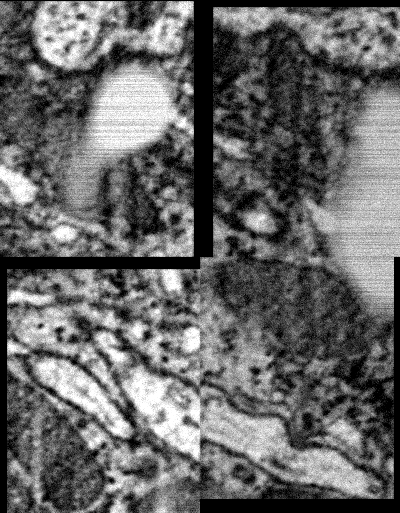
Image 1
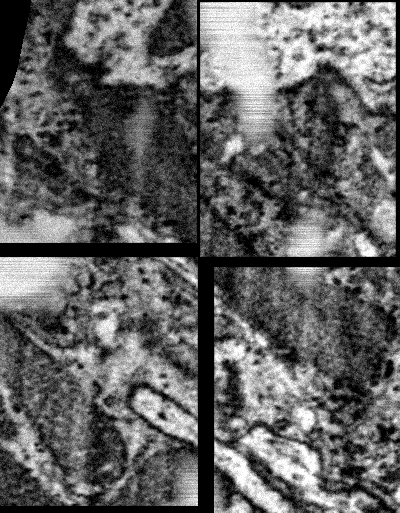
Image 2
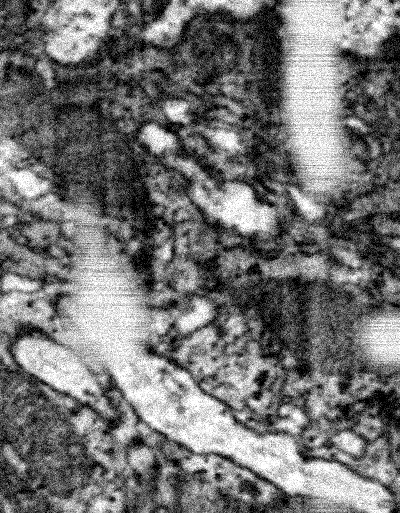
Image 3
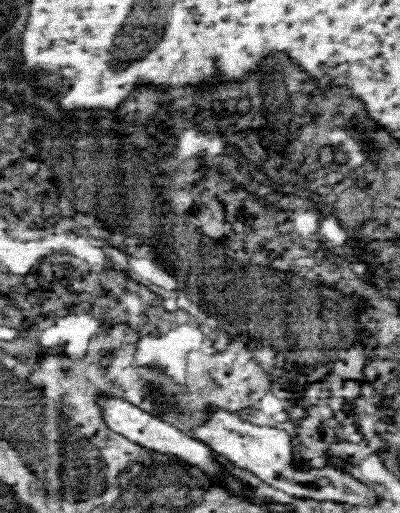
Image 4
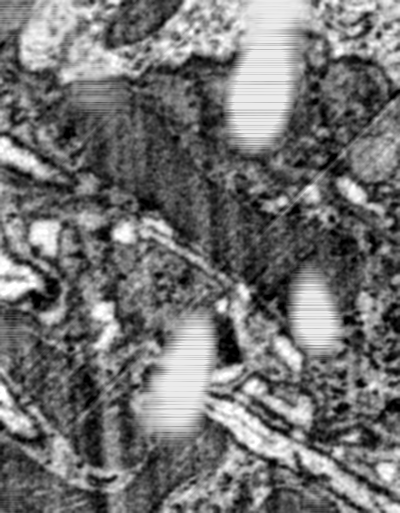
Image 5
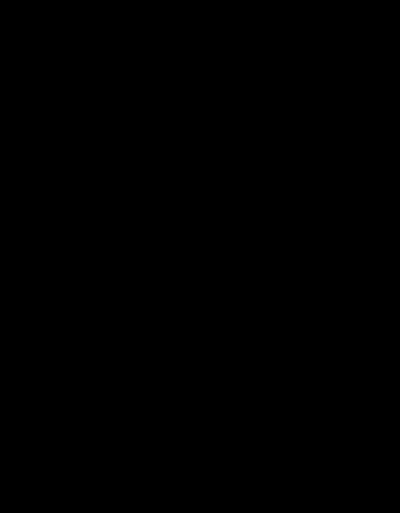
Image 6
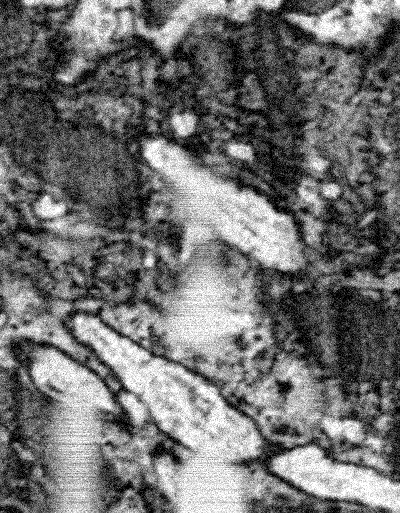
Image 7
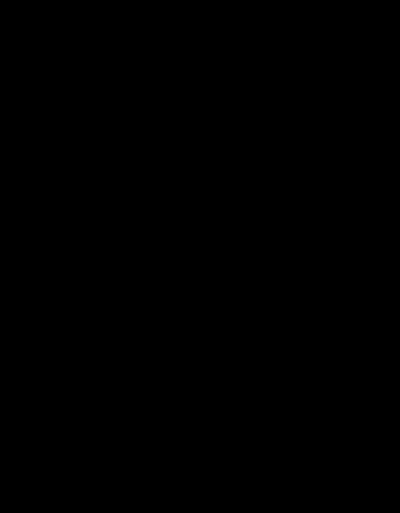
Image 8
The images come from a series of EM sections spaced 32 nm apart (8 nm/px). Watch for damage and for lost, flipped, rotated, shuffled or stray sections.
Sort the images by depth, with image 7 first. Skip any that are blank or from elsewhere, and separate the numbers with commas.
7, 3, 1, 4, 2, 5

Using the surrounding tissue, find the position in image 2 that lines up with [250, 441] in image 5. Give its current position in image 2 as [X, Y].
[249, 494]

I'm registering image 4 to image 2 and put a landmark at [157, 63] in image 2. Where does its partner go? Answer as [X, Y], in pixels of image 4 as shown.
[108, 87]

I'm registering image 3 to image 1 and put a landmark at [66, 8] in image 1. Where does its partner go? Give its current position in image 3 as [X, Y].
[72, 7]

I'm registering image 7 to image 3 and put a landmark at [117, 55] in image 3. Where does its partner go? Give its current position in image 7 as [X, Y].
[122, 75]

